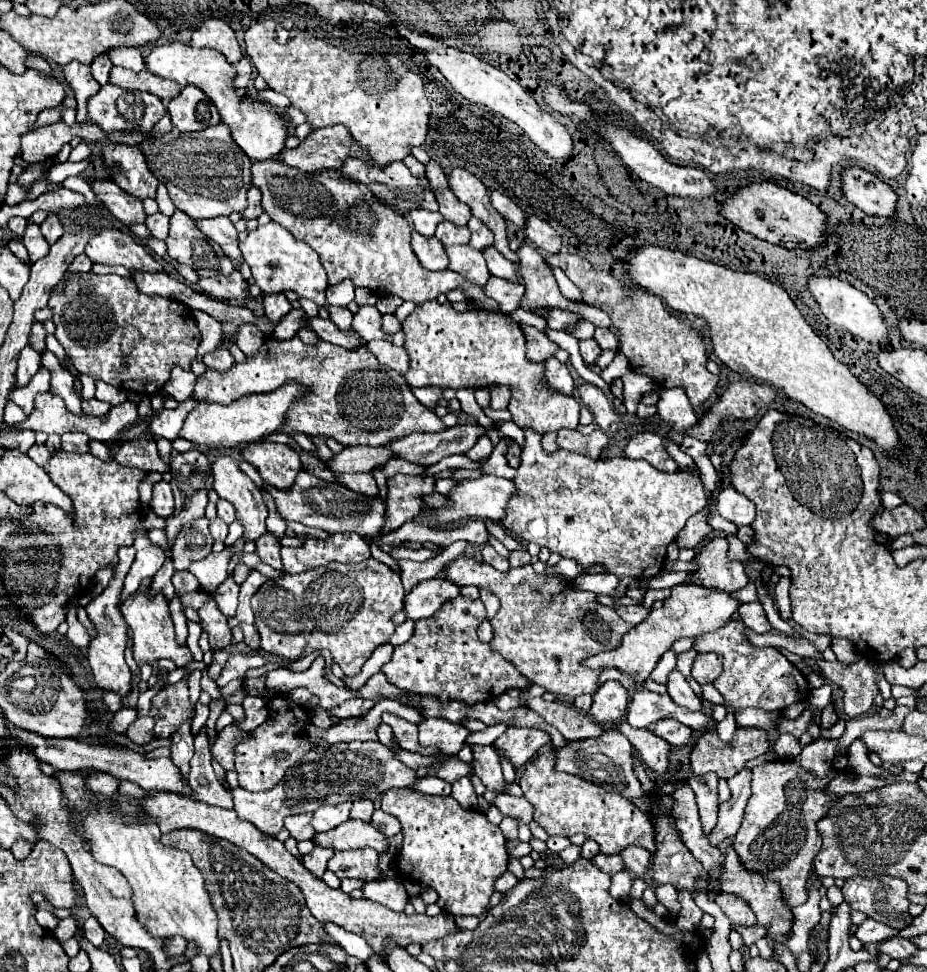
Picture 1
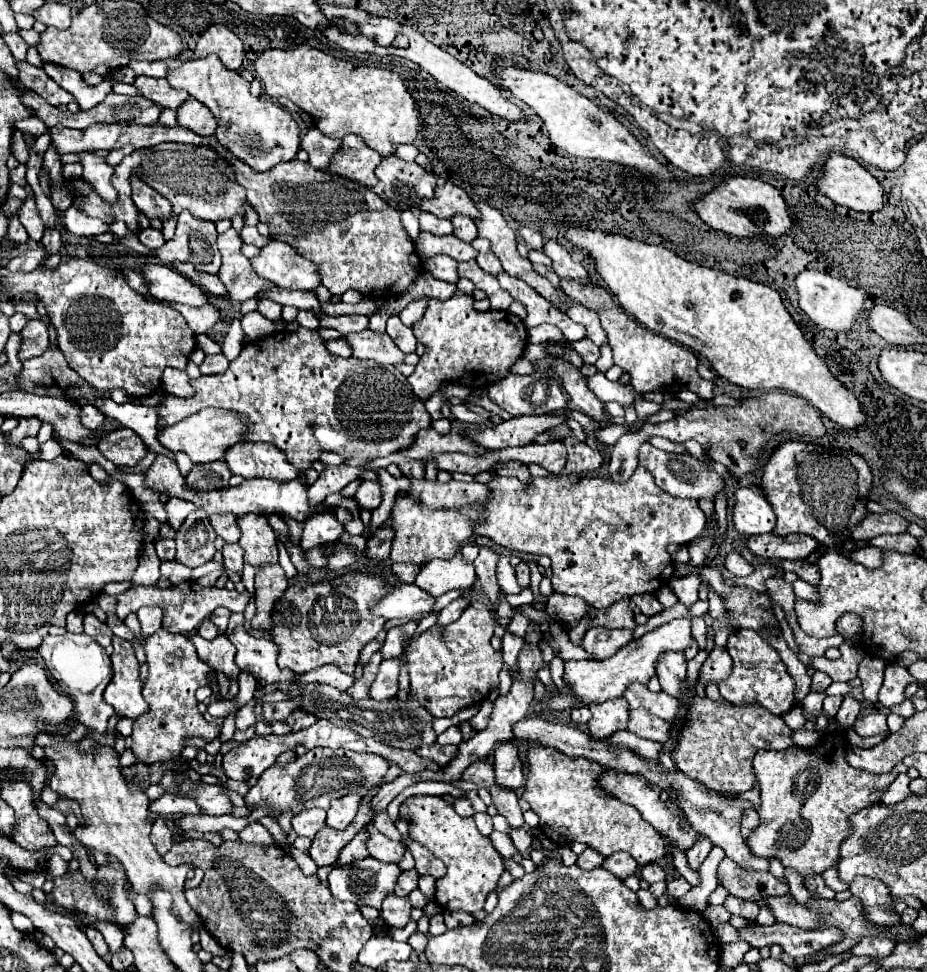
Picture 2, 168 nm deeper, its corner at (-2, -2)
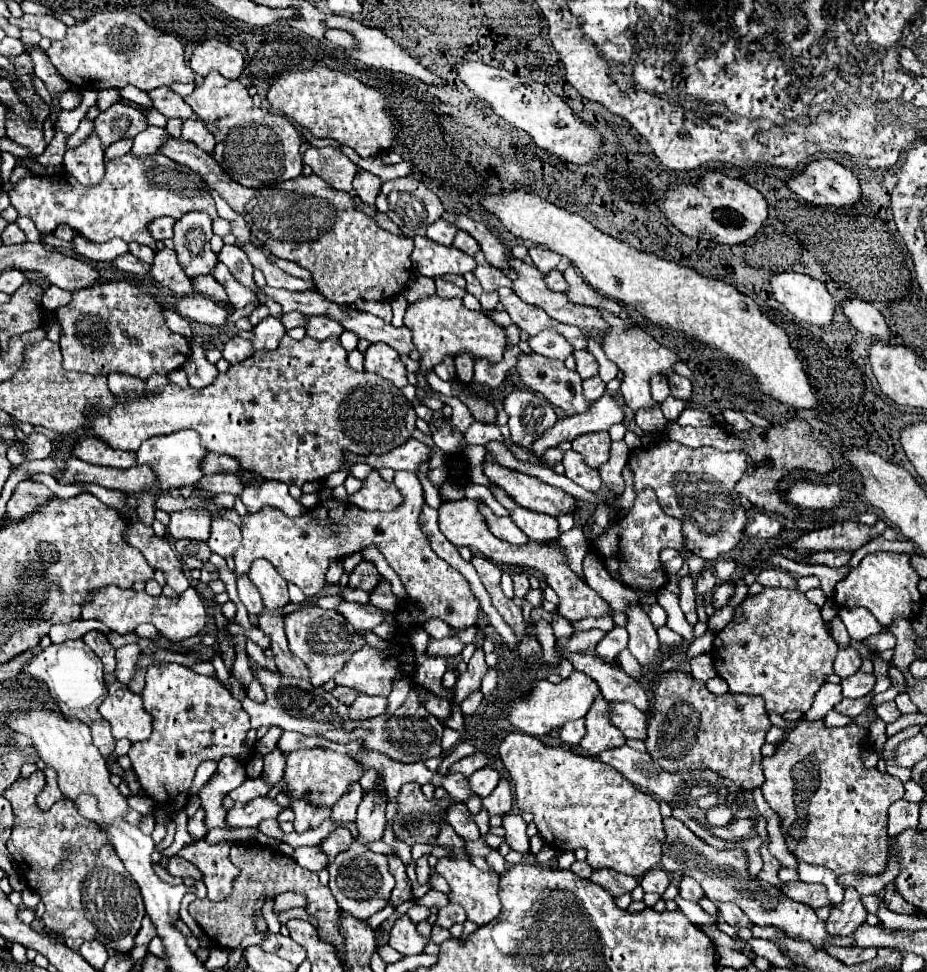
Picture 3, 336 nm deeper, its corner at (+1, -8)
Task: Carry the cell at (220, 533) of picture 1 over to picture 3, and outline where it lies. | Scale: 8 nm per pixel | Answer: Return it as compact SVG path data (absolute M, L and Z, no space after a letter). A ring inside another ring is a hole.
M245 573L241 577L237 577L237 593L239 593L239 599L243 601L243 605L247 607L253 625L257 625L257 615L261 613L263 603L261 603L259 591L255 589L255 585L249 581L249 577Z

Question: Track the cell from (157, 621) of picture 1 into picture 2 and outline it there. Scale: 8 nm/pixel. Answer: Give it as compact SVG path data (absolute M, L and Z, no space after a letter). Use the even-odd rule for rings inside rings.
M160 629L148 637L148 643L144 643L144 651L150 675L144 683L142 693L150 705L150 711L148 715L142 715L134 721L132 753L136 755L136 759L146 765L156 761L170 761L182 753L188 737L202 737L206 743L218 739L220 725L208 723L204 719L194 697L198 687L212 687L210 675L214 673L214 669L198 657L196 647L188 641L188 637Z

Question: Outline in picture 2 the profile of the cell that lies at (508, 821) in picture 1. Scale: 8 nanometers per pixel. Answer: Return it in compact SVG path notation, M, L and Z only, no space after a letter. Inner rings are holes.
M512 829L510 831L510 837L514 841L514 847L520 851L520 853L526 853L530 847L532 847L532 837L524 831L524 829Z

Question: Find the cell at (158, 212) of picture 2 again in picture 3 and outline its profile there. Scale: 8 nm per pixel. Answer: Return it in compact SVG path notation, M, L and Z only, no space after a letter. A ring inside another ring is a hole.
M157 217L155 221L149 223L149 233L157 241L173 239L173 225L175 225L175 219L173 217Z

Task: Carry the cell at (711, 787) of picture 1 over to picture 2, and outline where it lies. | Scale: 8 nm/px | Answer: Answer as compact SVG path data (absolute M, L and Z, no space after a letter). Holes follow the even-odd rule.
M700 835L700 843L696 843L696 847L692 847L690 851L686 851L686 859L688 859L688 865L698 871L698 867L702 865L702 861L708 857L712 849L712 843L708 839L704 839L704 835Z

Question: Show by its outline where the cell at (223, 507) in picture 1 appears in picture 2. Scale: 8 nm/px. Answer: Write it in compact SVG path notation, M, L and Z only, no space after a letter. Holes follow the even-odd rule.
M212 515L208 517L218 537L224 539L224 543L238 543L240 541L240 527L232 515Z

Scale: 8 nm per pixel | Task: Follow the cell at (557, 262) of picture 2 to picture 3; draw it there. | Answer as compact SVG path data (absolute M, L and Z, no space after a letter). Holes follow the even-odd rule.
M567 267L567 269L563 271L563 277L565 277L567 285L569 285L569 289L565 291L565 295L569 297L569 301L579 303L579 305L589 305L589 307L601 307L601 309L607 309L607 311L611 311L611 313L615 313L615 315L623 315L623 307L621 307L617 301L599 295L599 293L581 277L581 273L577 273L577 269Z

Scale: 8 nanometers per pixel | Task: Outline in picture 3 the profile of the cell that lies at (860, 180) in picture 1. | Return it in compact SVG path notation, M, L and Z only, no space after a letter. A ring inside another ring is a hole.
M819 159L787 181L789 189L813 205L847 207L863 199L859 179L831 159Z

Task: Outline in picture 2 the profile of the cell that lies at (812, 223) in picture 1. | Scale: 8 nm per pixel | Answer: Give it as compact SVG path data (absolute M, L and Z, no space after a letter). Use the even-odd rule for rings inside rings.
M734 175L722 181L710 193L702 195L698 201L692 203L692 211L708 227L716 231L724 231L728 235L736 235L736 237L760 237L762 233L780 237L788 233L792 225L788 207L778 189L774 189L772 185L760 179L750 179L750 177L740 177L740 175Z

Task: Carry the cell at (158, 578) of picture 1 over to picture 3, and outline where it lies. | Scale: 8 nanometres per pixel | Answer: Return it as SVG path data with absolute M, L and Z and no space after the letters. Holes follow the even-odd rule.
M133 643L133 645L125 645L123 649L119 649L119 655L117 655L117 679L121 683L129 683L133 673L135 673L135 663L137 663L137 657L141 655L141 645Z

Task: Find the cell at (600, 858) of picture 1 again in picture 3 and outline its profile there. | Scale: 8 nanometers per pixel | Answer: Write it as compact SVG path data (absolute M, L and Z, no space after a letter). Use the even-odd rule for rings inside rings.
M595 869L591 875L591 881L605 887L611 893L611 897L619 897L621 893L633 891L637 887L637 877L629 877L613 869Z

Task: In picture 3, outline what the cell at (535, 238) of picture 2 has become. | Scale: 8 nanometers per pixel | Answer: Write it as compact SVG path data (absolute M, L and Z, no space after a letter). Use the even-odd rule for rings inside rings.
M531 247L531 249L529 249L529 255L531 255L535 267L537 267L541 273L549 273L551 269L555 269L557 263L559 263L559 259L561 259L561 255L553 253L553 251L549 251L549 249L543 249L543 247Z

